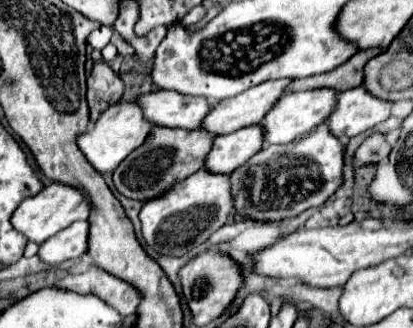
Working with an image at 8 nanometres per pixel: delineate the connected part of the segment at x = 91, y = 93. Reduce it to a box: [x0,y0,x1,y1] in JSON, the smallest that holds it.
[88,63,124,121]

